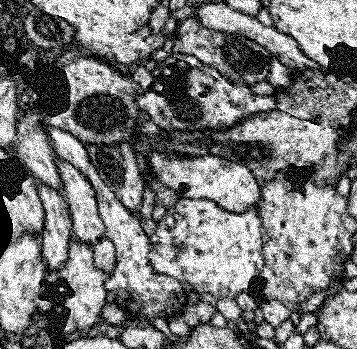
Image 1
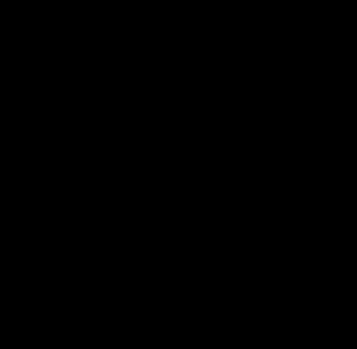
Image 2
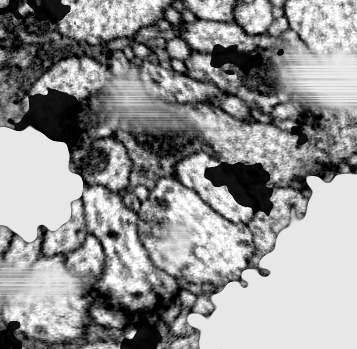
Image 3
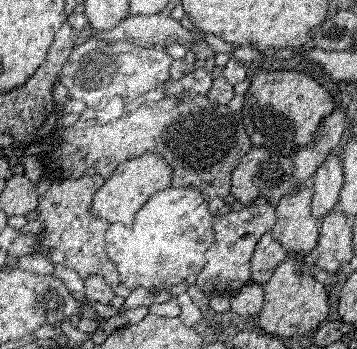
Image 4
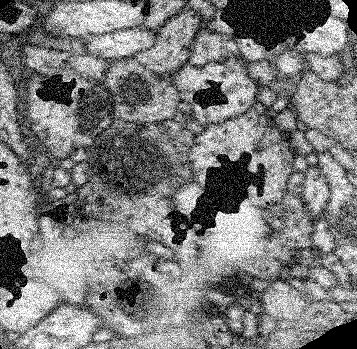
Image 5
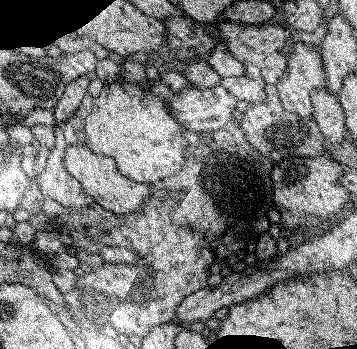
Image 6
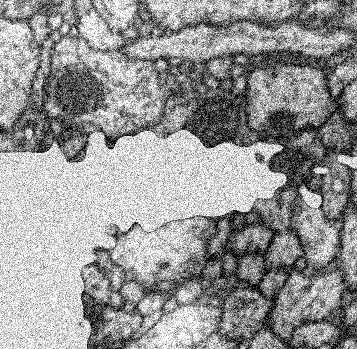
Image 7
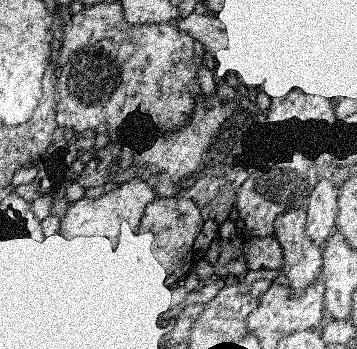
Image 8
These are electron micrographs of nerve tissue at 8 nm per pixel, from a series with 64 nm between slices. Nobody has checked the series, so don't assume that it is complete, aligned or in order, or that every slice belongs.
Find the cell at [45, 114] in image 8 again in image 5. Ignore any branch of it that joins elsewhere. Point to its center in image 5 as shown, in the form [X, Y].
[207, 331]

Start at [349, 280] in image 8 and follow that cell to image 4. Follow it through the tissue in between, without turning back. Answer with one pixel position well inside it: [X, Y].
[333, 250]

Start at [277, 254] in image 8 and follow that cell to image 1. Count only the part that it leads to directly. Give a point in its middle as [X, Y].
[104, 255]

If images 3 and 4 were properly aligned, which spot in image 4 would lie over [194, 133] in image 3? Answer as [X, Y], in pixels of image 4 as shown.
[161, 133]

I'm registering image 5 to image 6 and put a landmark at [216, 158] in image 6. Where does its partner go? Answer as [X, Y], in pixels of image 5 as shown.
[154, 156]

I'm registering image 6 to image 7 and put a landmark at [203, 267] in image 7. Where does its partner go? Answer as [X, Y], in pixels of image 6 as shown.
[153, 95]

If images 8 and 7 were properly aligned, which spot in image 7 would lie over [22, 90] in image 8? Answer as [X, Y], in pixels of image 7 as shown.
[9, 102]

